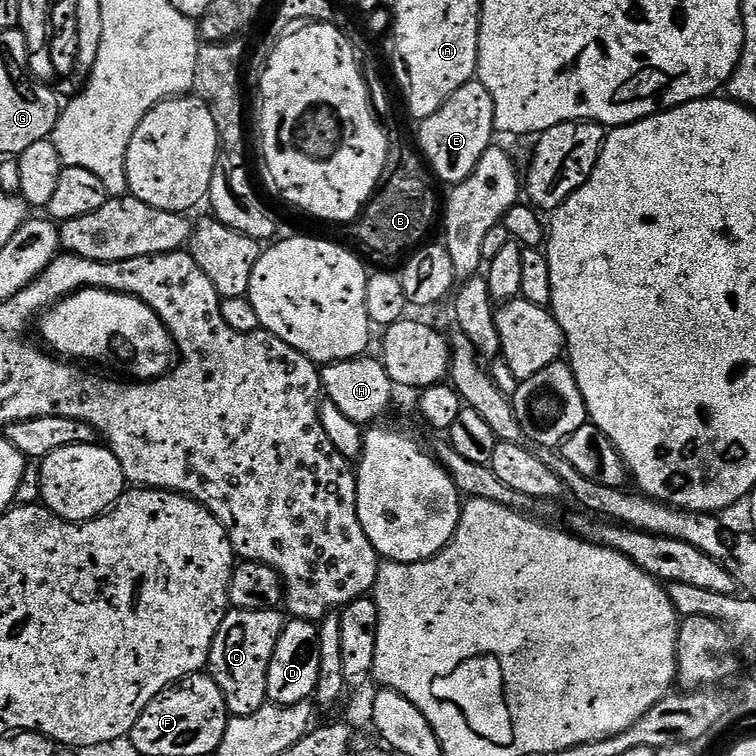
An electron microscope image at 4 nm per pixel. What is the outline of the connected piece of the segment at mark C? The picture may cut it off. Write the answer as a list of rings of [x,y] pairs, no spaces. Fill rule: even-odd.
[[[237,608],[225,612],[224,620],[218,626],[218,634],[212,643],[206,668],[212,680],[222,690],[224,701],[232,716],[254,714],[266,704],[268,700],[266,678],[270,658],[274,654],[274,646],[278,646],[278,638],[285,623],[285,613],[275,608],[266,610]]]

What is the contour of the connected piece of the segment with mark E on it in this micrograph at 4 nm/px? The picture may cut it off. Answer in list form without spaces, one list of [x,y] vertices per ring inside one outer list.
[[[473,78],[463,84],[442,107],[430,118],[419,121],[419,151],[435,179],[441,185],[455,186],[462,183],[470,174],[474,174],[474,166],[478,166],[478,158],[493,147],[496,123],[494,122],[494,98],[490,98],[490,90]]]

